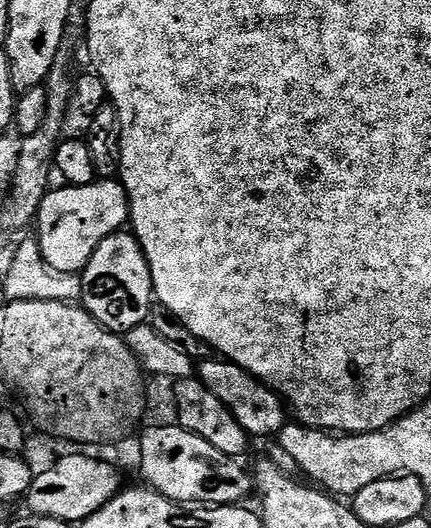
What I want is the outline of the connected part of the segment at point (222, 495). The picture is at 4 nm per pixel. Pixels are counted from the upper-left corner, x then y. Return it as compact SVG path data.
M150 426L142 434L142 474L145 485L157 494L183 504L236 506L252 494L252 478L242 471L237 458L224 456L208 440L188 432L184 427Z

